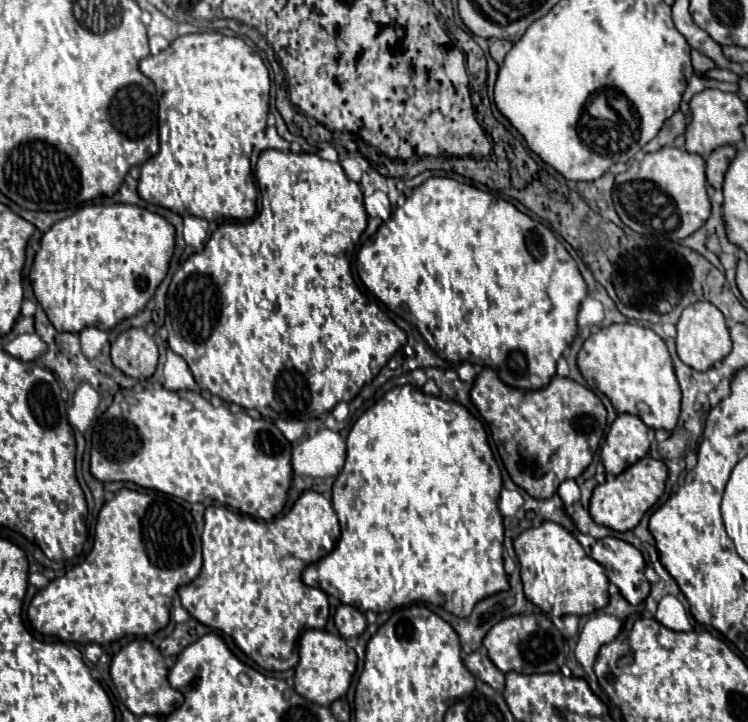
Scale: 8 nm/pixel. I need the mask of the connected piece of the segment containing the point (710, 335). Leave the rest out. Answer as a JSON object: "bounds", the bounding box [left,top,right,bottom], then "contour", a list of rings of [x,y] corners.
{"bounds":[676,302,732,372],"contour":[[[694,302],[688,308],[684,308],[676,328],[678,328],[676,348],[678,348],[680,360],[698,372],[712,368],[716,362],[726,358],[732,350],[732,340],[728,334],[726,320],[724,320],[722,312],[710,302]]]}

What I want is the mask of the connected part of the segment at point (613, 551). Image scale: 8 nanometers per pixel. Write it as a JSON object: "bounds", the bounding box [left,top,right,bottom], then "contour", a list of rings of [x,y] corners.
{"bounds":[590,538,650,604],"contour":[[[602,538],[594,544],[590,556],[606,568],[608,580],[620,588],[630,604],[640,604],[650,594],[650,582],[644,576],[644,558],[638,548],[618,538]]]}

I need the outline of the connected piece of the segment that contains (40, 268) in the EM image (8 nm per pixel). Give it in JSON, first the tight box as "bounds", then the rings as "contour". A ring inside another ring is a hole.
{"bounds":[30,204,174,332],"contour":[[[88,204],[76,214],[56,222],[42,236],[30,270],[30,282],[36,300],[58,332],[80,332],[96,324],[100,330],[112,330],[122,320],[144,310],[168,272],[174,244],[174,226],[158,214],[128,204]]]}

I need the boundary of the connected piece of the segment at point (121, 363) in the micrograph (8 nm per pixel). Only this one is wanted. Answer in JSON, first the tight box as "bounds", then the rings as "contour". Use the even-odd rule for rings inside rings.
{"bounds":[112,328,158,380],"contour":[[[130,328],[112,344],[112,364],[126,376],[148,380],[158,364],[158,346],[144,328]]]}

